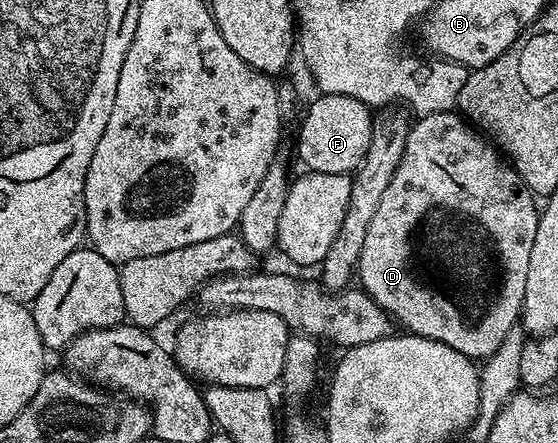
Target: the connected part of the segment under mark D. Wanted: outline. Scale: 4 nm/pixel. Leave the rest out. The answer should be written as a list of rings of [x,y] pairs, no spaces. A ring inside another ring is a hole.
[[[456,111],[427,114],[409,129],[407,146],[403,146],[403,158],[395,170],[395,178],[391,178],[387,191],[383,193],[379,210],[375,210],[375,218],[371,218],[371,227],[367,230],[357,263],[356,279],[363,291],[389,315],[390,320],[405,327],[402,329],[408,335],[433,339],[451,346],[474,362],[484,362],[499,350],[499,346],[503,346],[507,330],[511,330],[511,326],[518,324],[521,319],[521,307],[527,290],[527,266],[531,263],[531,245],[535,243],[538,215],[539,204],[529,187],[519,178],[512,163],[506,162],[502,153],[480,131],[470,127]]]

